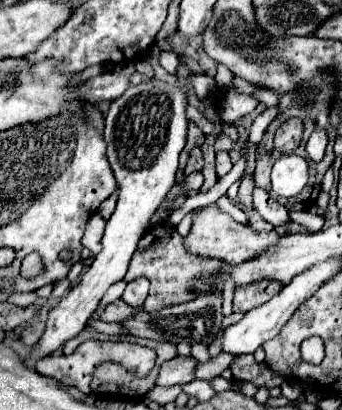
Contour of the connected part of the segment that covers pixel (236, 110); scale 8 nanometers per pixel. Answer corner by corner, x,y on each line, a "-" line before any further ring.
228,90
220,104
222,104
222,120
228,122
228,124
232,124
238,118
250,114
258,106
258,100
252,98
252,96
248,96
248,94
240,94
240,92
234,92
234,90
230,92

